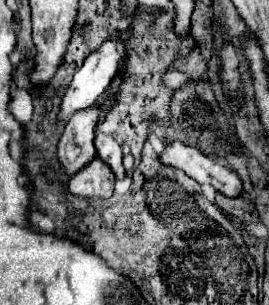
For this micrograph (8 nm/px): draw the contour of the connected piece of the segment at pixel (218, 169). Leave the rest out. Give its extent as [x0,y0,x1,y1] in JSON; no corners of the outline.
[161,143,245,197]

